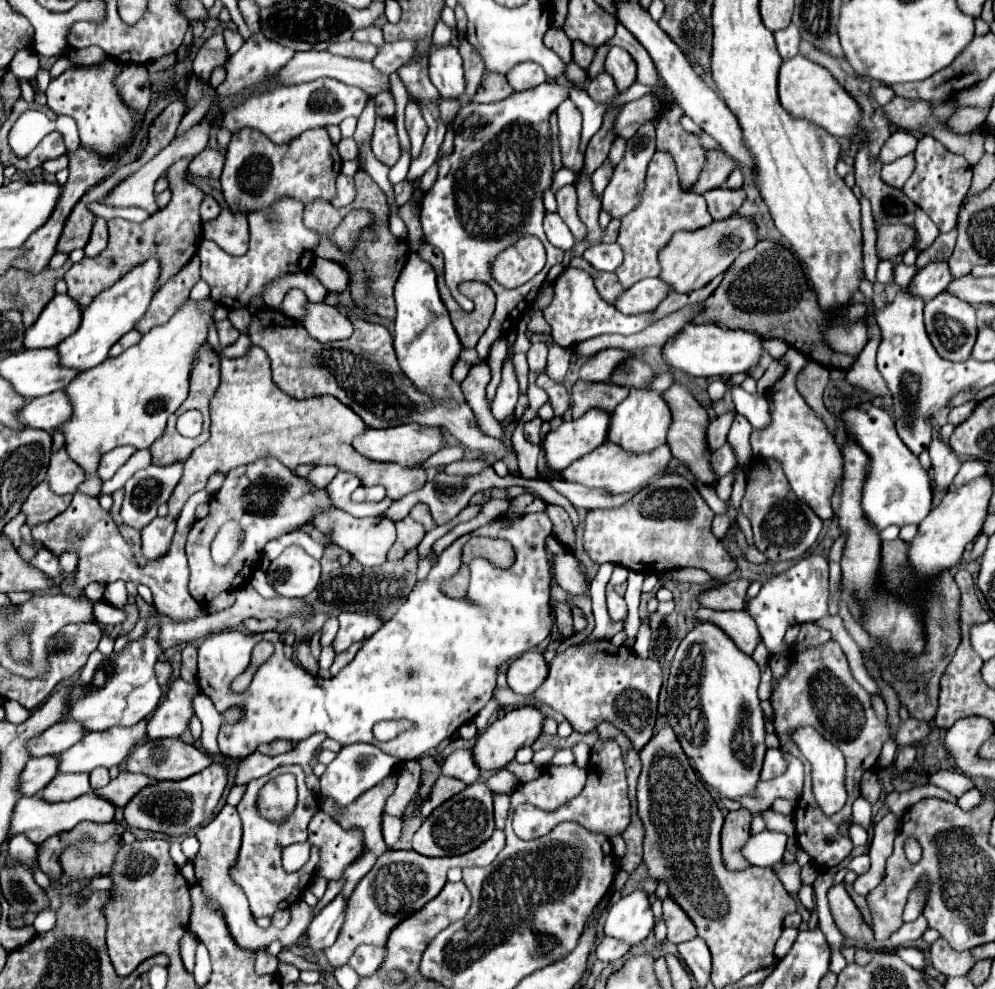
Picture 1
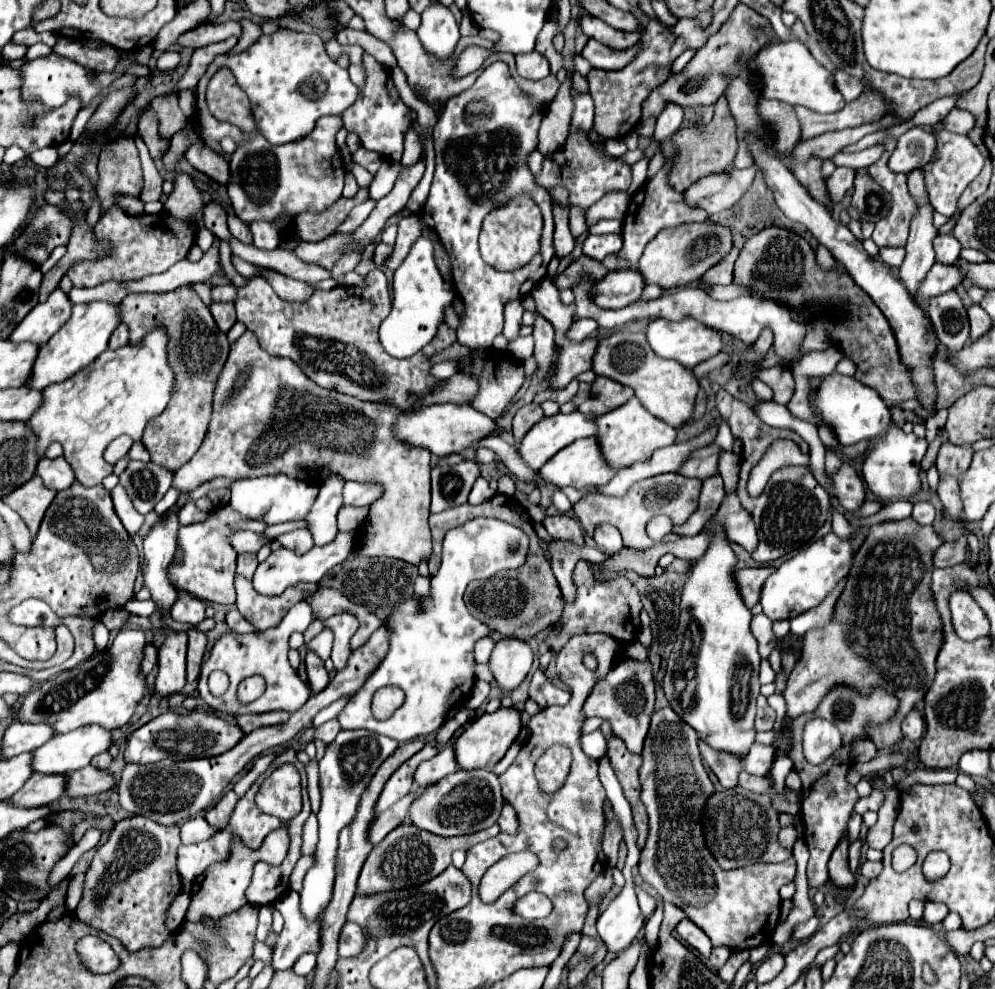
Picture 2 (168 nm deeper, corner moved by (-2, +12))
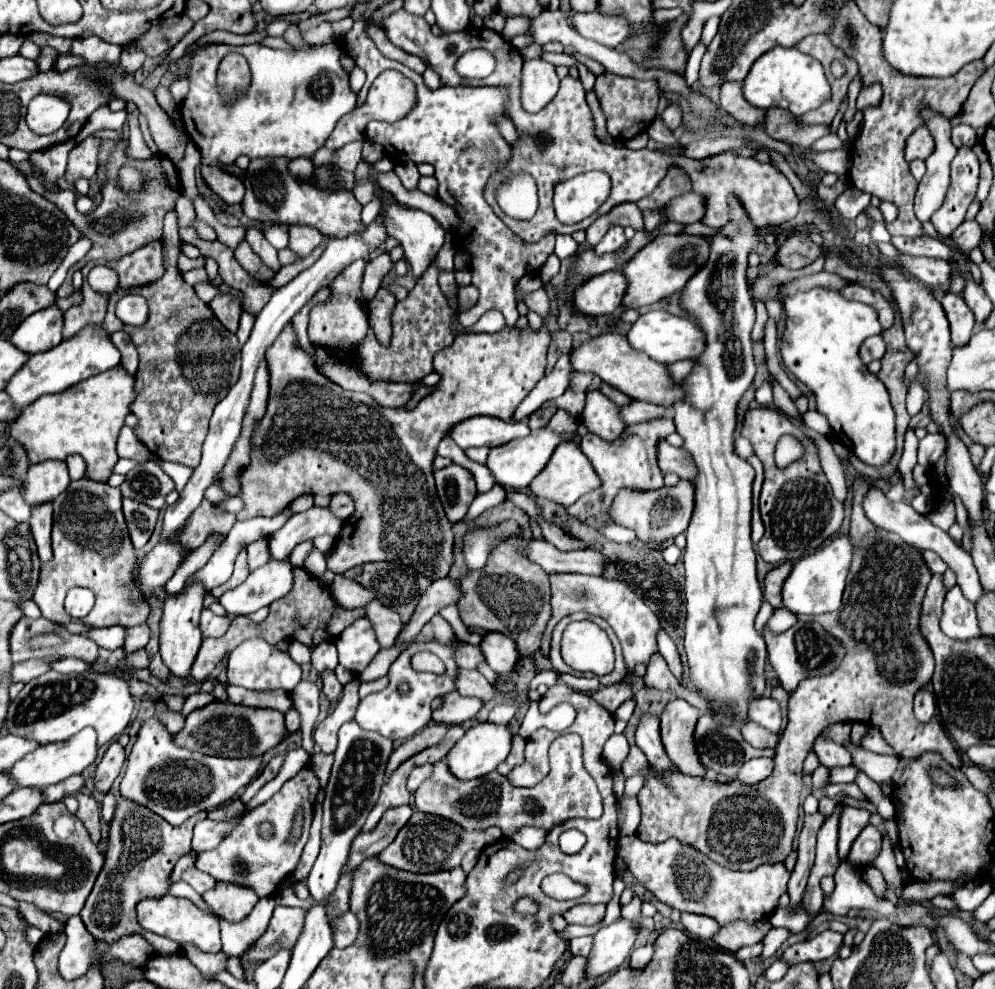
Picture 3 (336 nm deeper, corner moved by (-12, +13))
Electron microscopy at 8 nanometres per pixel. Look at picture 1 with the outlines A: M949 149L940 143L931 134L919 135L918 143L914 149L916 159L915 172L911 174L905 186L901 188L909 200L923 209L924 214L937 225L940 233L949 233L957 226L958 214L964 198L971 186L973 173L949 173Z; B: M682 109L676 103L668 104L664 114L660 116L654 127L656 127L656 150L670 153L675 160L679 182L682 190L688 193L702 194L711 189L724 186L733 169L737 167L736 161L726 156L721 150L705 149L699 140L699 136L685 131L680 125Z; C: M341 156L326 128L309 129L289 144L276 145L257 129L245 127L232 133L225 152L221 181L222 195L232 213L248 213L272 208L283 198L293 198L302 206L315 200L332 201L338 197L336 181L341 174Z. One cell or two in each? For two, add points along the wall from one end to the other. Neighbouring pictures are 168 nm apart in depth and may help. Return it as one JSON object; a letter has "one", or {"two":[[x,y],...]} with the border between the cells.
{"A":"one","B":{"two":[[707,149],[697,178],[685,189]]},"C":"one"}

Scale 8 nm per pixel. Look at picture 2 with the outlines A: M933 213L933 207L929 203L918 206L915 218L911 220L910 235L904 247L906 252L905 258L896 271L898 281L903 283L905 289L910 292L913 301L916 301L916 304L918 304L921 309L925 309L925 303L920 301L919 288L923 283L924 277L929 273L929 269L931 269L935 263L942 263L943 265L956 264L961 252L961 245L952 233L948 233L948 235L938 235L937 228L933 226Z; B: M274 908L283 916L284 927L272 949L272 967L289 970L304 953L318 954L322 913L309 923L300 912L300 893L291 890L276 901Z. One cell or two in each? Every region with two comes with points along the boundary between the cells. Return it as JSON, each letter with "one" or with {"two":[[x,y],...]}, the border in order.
{"A":{"two":[[938,235],[931,243],[936,262]]},"B":"one"}

